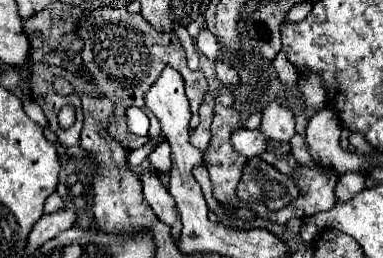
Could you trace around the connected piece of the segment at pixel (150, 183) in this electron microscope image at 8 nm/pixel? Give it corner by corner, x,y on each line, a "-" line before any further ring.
146,172
142,176
142,184
144,184
144,200
148,202
152,212
158,216
158,220
162,220
164,224
168,224
172,228
174,238
180,238
182,222
178,218
176,202
164,188
162,180
158,176
154,176
154,172

